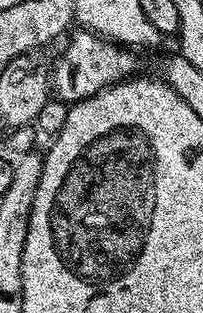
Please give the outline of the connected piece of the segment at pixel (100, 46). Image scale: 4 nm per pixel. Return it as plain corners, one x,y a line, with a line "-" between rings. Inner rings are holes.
90,29
72,30
71,40
67,48
59,55
59,60
53,63
53,91
67,102
67,105
80,103
82,99
93,97
98,91
121,83
136,74
135,55
130,46
116,43
95,34

